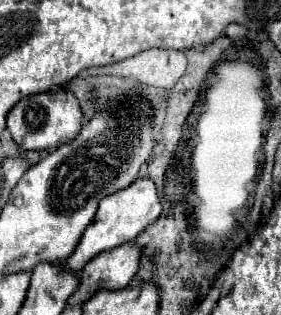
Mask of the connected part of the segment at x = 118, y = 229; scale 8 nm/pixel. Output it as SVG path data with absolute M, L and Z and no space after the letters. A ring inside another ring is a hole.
M139 177L135 183L131 183L131 187L115 195L109 195L107 199L101 199L97 215L91 221L91 227L87 227L87 231L83 233L77 249L67 259L65 267L69 271L81 271L101 251L109 251L123 243L133 241L147 225L151 225L161 215L161 211L163 211L163 205L157 195L157 185L149 177Z

